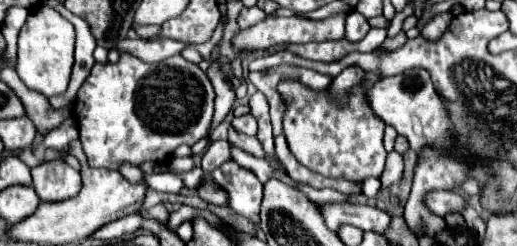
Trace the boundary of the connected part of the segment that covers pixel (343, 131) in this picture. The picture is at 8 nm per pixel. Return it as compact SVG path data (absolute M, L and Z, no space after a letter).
M366 72L364 82L350 92L346 104L336 104L336 98L328 88L316 92L302 82L280 82L278 94L286 104L282 126L294 158L312 172L330 178L346 178L354 182L362 182L370 176L380 178L386 160L386 150L382 144L384 124L370 112L370 104L366 104L366 88L378 80L382 80L382 76Z

